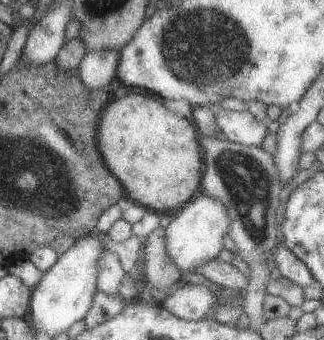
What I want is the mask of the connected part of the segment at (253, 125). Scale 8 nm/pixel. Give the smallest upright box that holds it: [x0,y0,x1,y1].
[215,107,268,146]

